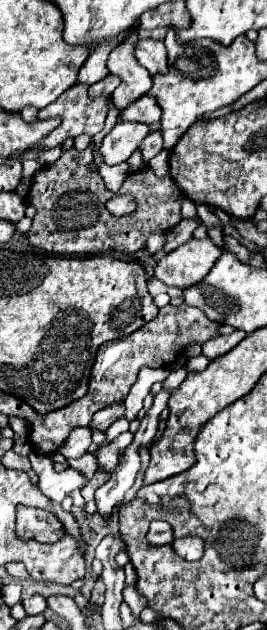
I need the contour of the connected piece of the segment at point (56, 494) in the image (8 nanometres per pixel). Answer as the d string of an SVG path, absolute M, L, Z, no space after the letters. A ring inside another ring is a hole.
M36 451L30 453L30 463L32 463L32 469L36 471L38 475L38 487L40 491L52 499L54 503L62 503L62 499L74 491L74 489L80 489L82 483L84 483L84 477L74 471L74 469L64 469L64 471L56 471L54 469L54 461L50 455L38 455Z

